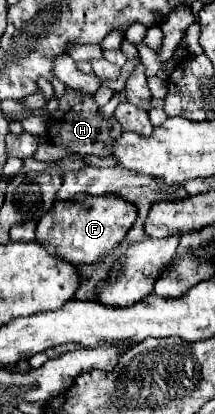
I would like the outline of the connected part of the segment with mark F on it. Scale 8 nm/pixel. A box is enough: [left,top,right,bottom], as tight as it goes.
[35,194,135,266]

